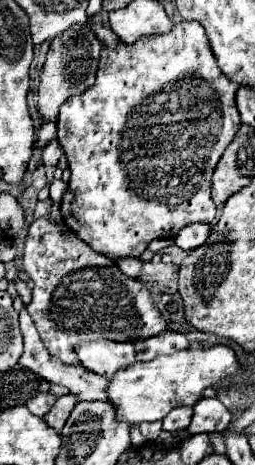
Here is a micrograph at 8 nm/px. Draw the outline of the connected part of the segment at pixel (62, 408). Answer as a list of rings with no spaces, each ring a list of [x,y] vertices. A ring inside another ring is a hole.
[[[73,393],[63,395],[63,397],[59,397],[59,399],[55,401],[55,405],[51,407],[51,411],[49,411],[43,419],[45,419],[57,433],[61,433],[61,429],[63,429],[63,425],[65,425],[65,421],[67,421],[71,409],[75,407],[75,403],[77,403],[77,397],[75,397]]]

